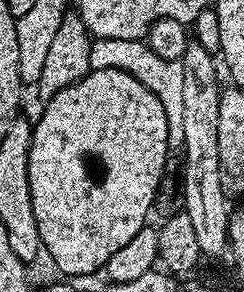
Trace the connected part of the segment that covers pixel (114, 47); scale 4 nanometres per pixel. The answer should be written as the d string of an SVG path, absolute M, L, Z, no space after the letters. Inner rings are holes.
M107 37L94 39L88 64L92 70L115 68L125 71L151 89L151 92L155 93L156 98L163 104L167 115L168 146L171 150L181 149L183 144L183 66L180 61L173 62L156 56L148 43L142 39L116 40L114 37Z

